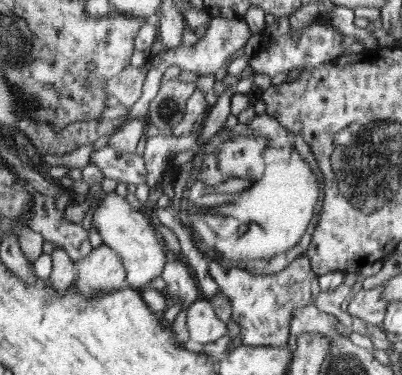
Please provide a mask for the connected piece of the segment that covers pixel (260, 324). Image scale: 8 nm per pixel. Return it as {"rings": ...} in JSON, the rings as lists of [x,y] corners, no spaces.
{"rings":[[[305,255],[272,275],[252,274],[238,266],[223,264],[219,259],[212,260],[208,271],[219,285],[219,291],[232,302],[232,318],[240,327],[242,343],[252,347],[286,347],[290,337],[290,319],[294,319],[295,311],[313,304],[321,292],[319,275],[314,273],[313,263]]]}

